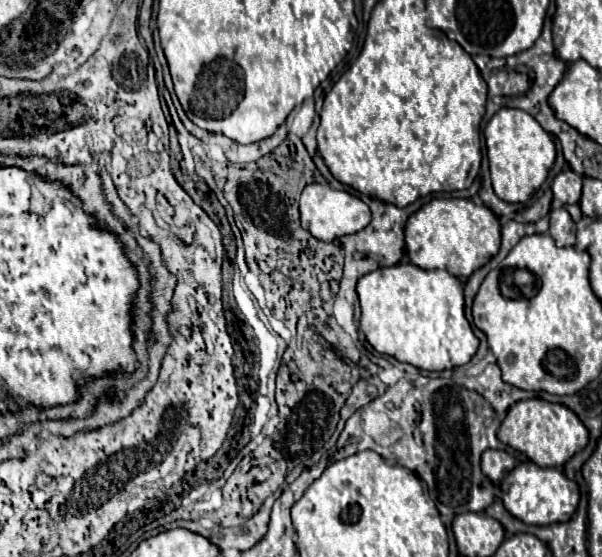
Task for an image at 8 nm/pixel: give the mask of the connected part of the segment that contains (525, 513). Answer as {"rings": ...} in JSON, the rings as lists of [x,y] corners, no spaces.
{"rings":[[[522,462],[518,464],[508,478],[500,482],[502,490],[502,502],[506,510],[522,520],[524,524],[536,524],[536,526],[546,526],[554,522],[568,522],[570,516],[574,514],[578,506],[578,486],[576,482],[568,480],[560,470],[556,468],[540,468],[534,462]]]}

